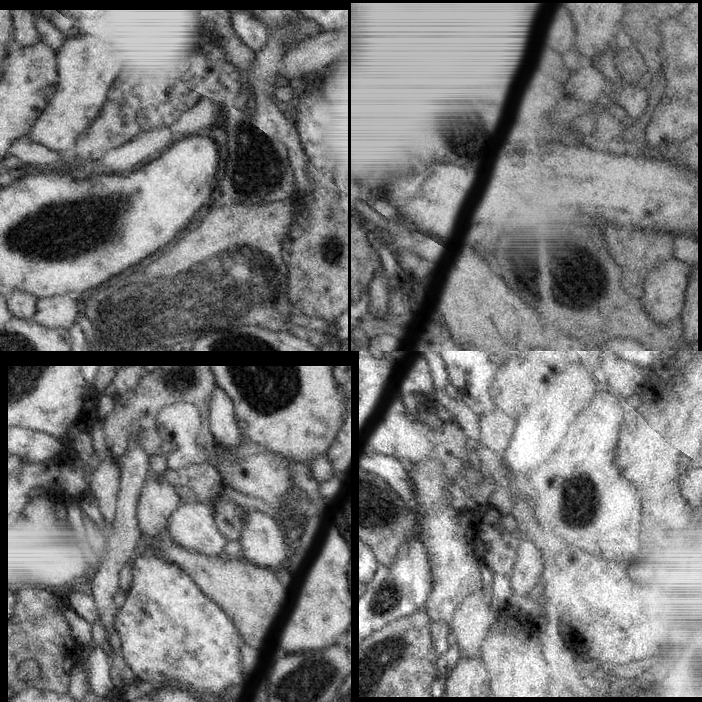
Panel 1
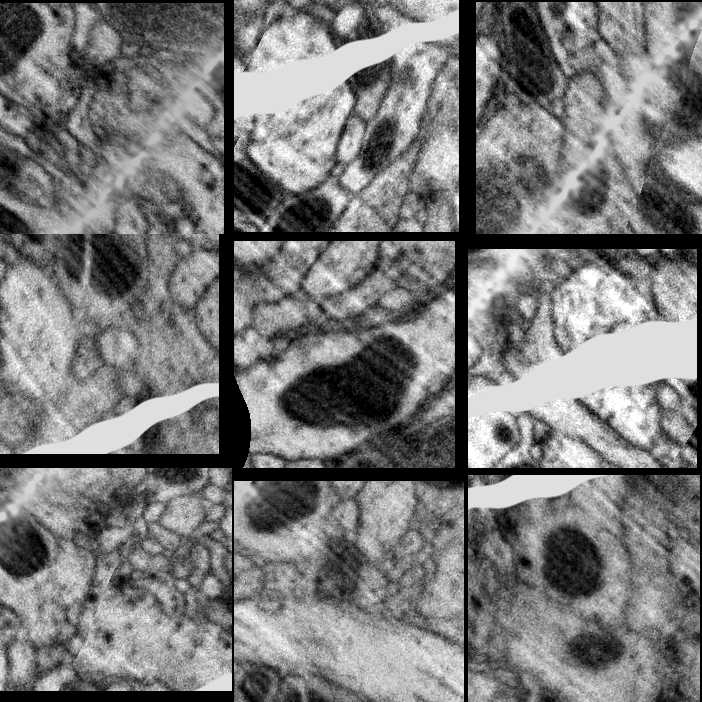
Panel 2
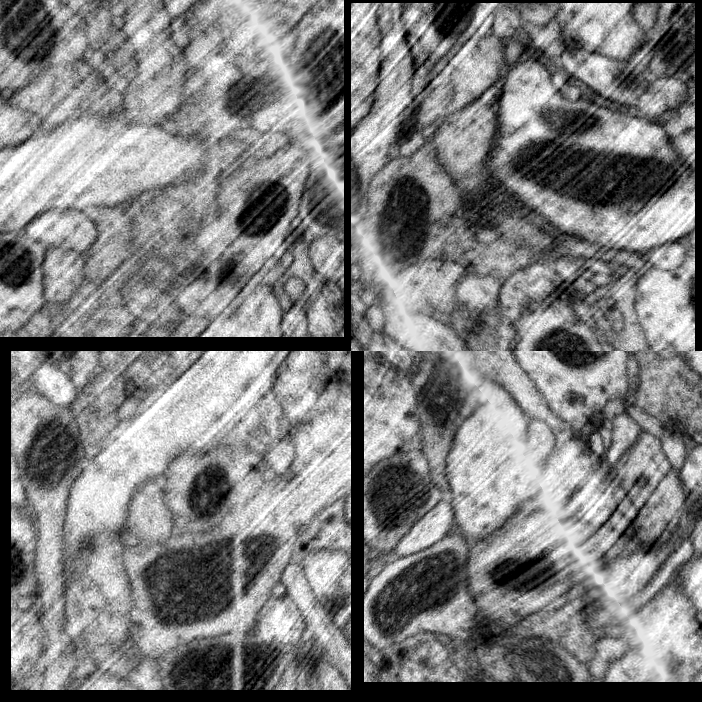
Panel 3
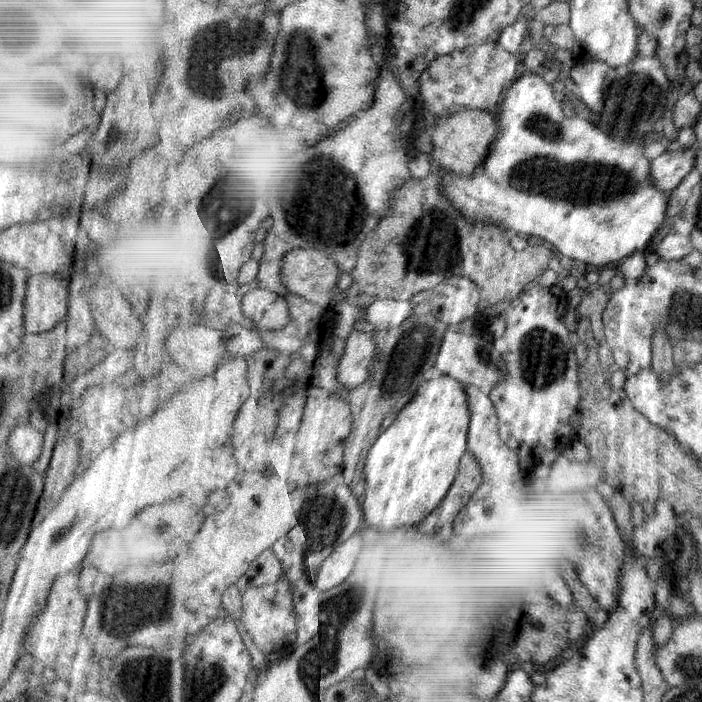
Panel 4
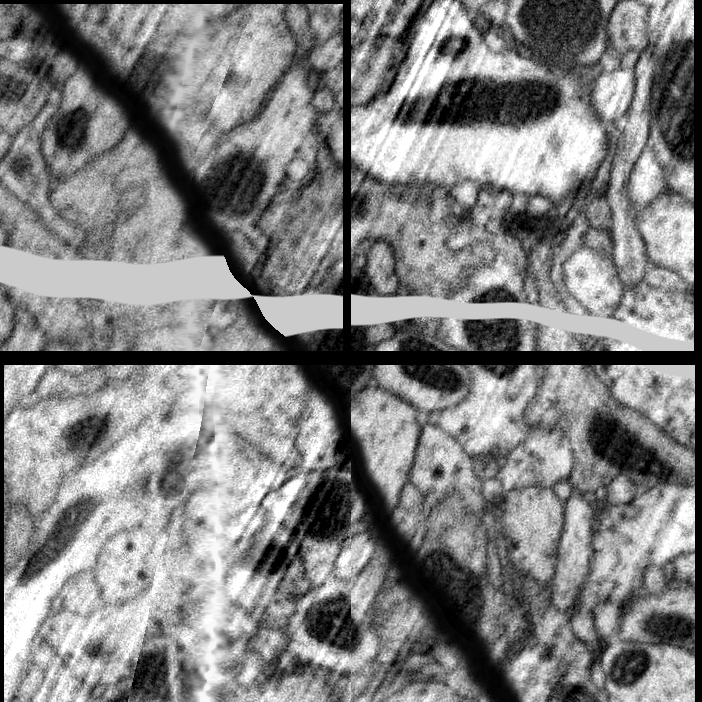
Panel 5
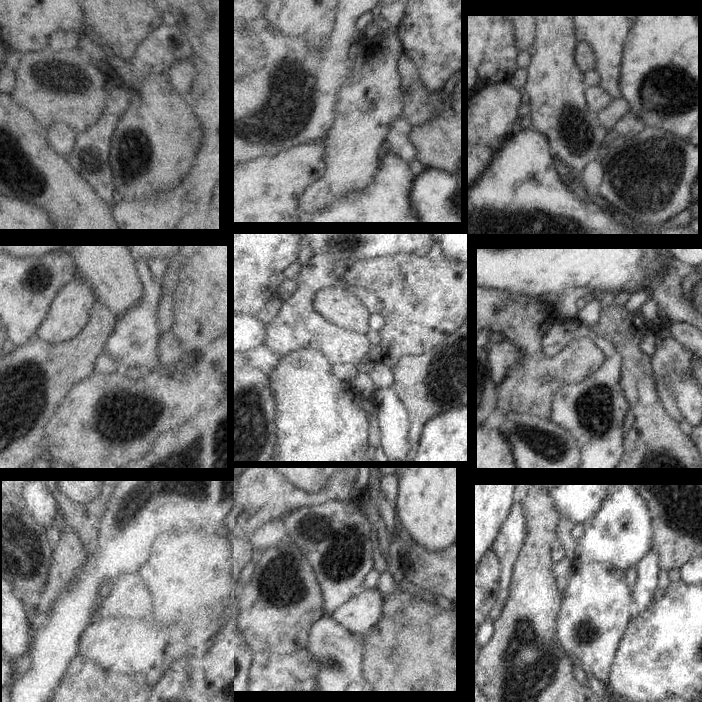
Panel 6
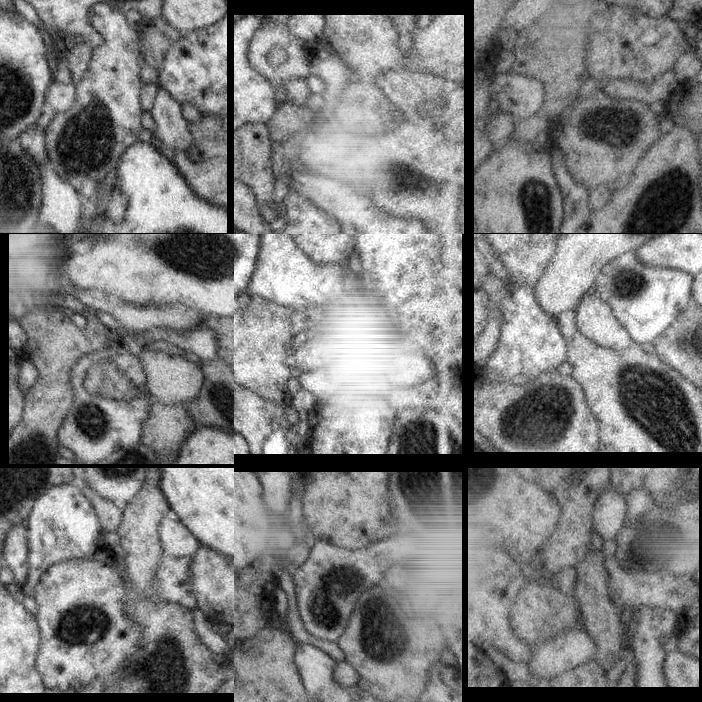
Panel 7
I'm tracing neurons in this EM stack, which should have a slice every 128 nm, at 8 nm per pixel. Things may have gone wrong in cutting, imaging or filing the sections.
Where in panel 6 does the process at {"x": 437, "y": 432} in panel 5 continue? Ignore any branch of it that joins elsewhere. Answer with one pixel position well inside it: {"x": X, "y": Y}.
{"x": 509, "y": 545}

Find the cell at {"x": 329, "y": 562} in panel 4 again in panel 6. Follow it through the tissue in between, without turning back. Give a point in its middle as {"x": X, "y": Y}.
{"x": 361, "y": 613}

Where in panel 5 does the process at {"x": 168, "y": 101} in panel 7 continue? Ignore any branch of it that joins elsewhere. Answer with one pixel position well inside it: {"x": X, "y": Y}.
{"x": 386, "y": 7}

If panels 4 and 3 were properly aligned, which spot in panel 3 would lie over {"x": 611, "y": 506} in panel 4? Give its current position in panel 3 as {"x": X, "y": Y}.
{"x": 665, "y": 449}

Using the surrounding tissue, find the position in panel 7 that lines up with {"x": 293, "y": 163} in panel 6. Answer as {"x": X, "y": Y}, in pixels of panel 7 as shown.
{"x": 370, "y": 223}

